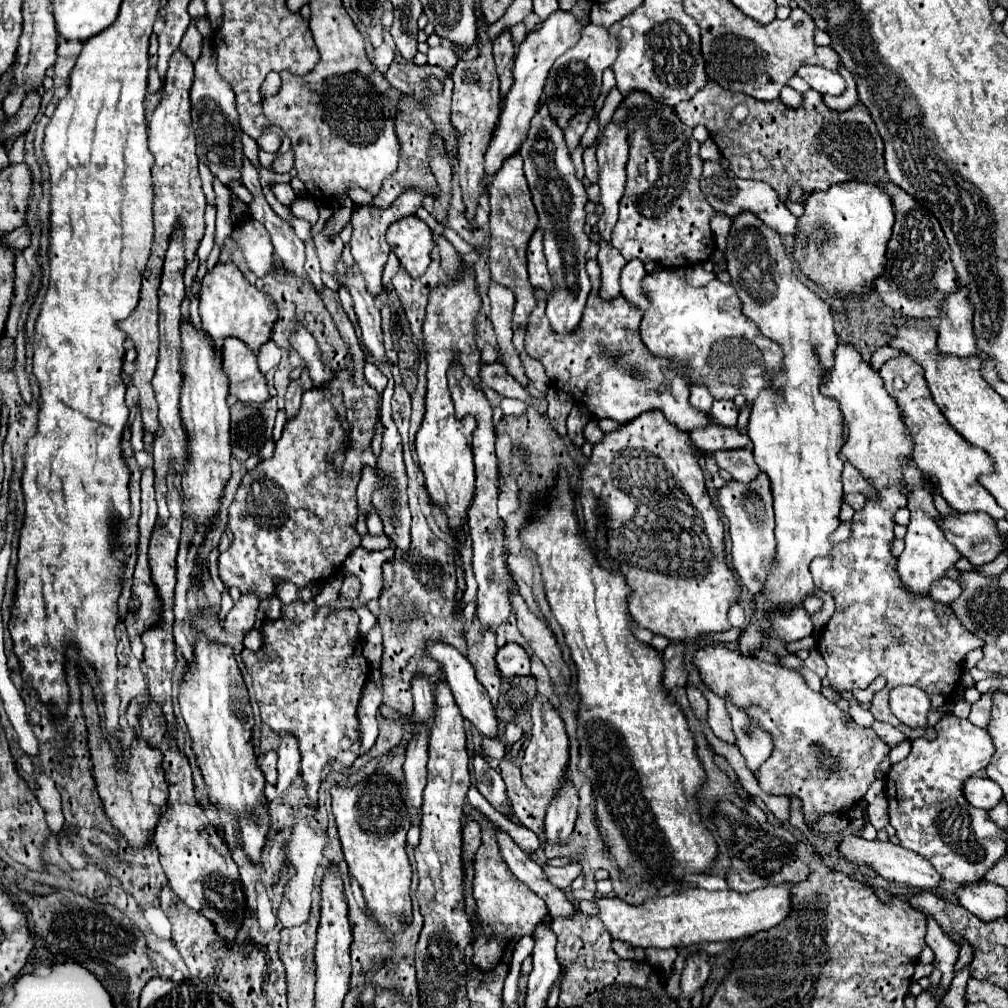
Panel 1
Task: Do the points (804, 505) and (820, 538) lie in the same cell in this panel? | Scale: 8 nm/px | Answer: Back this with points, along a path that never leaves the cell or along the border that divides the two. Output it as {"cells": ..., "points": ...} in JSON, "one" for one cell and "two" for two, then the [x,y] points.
{"cells":"one","points":[[809,521]]}

